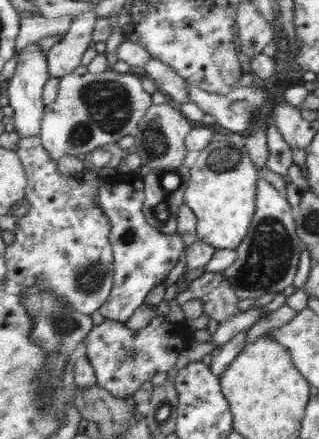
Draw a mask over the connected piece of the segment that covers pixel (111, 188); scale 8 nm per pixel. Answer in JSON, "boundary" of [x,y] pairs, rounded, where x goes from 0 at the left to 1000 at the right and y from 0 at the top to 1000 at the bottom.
{"boundary":[[[364,394],[320,410],[310,433],[310,462],[348,508],[342,549],[354,565],[357,626],[342,681],[313,699],[326,727],[382,733],[408,727],[461,681],[470,661],[520,636],[577,574],[564,538],[514,538],[461,506],[448,485],[455,458],[448,403],[417,394]]]}

